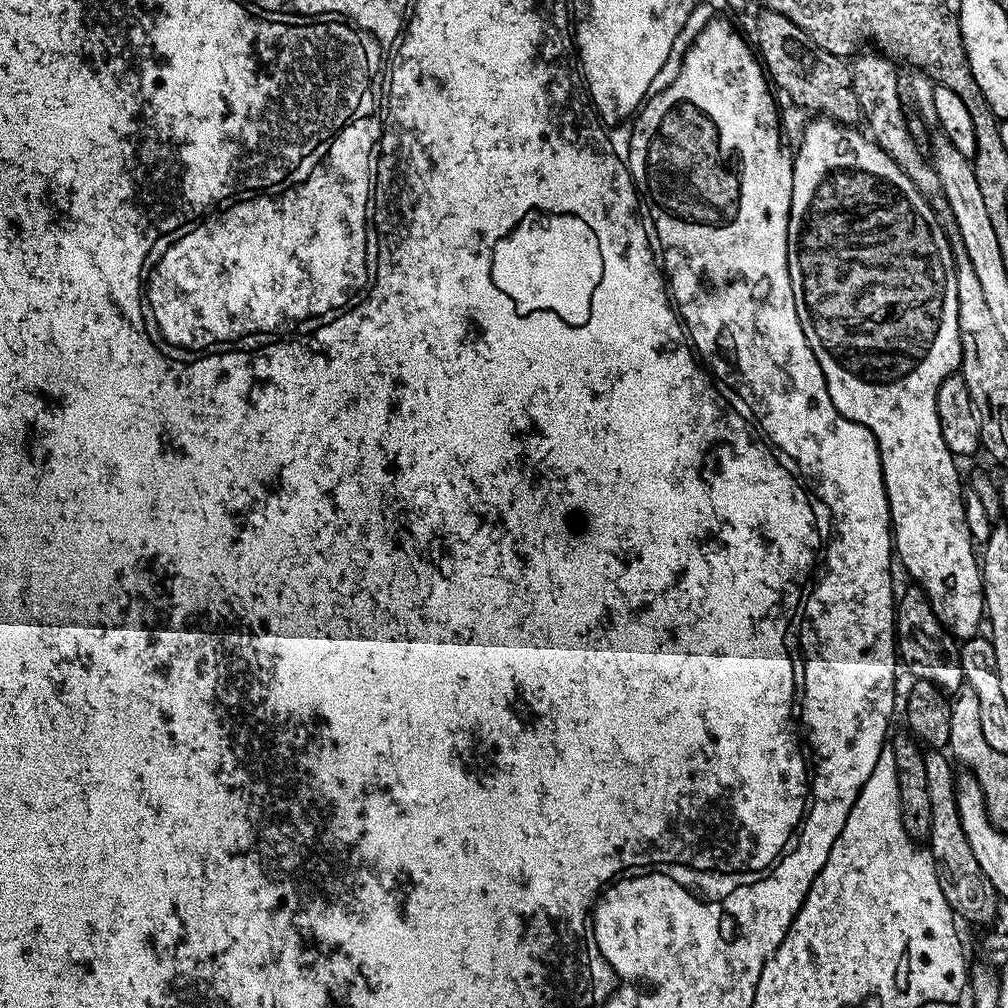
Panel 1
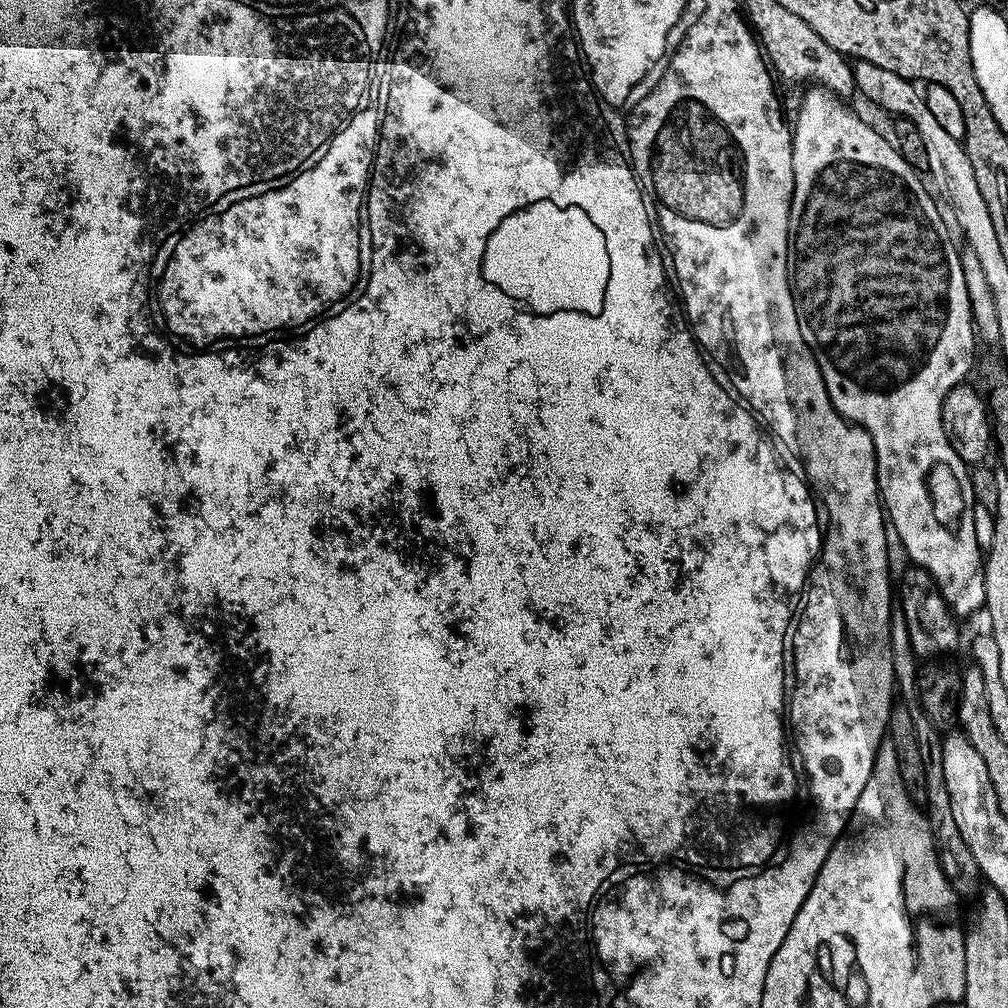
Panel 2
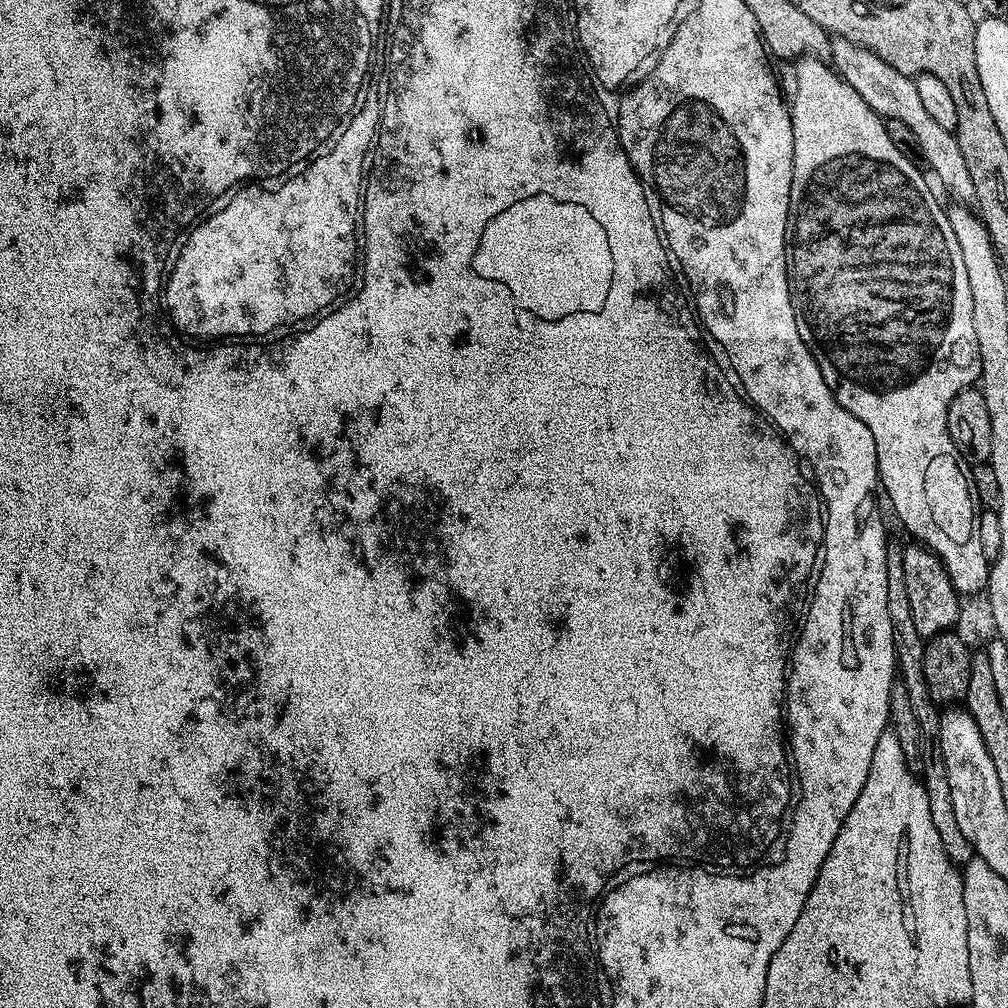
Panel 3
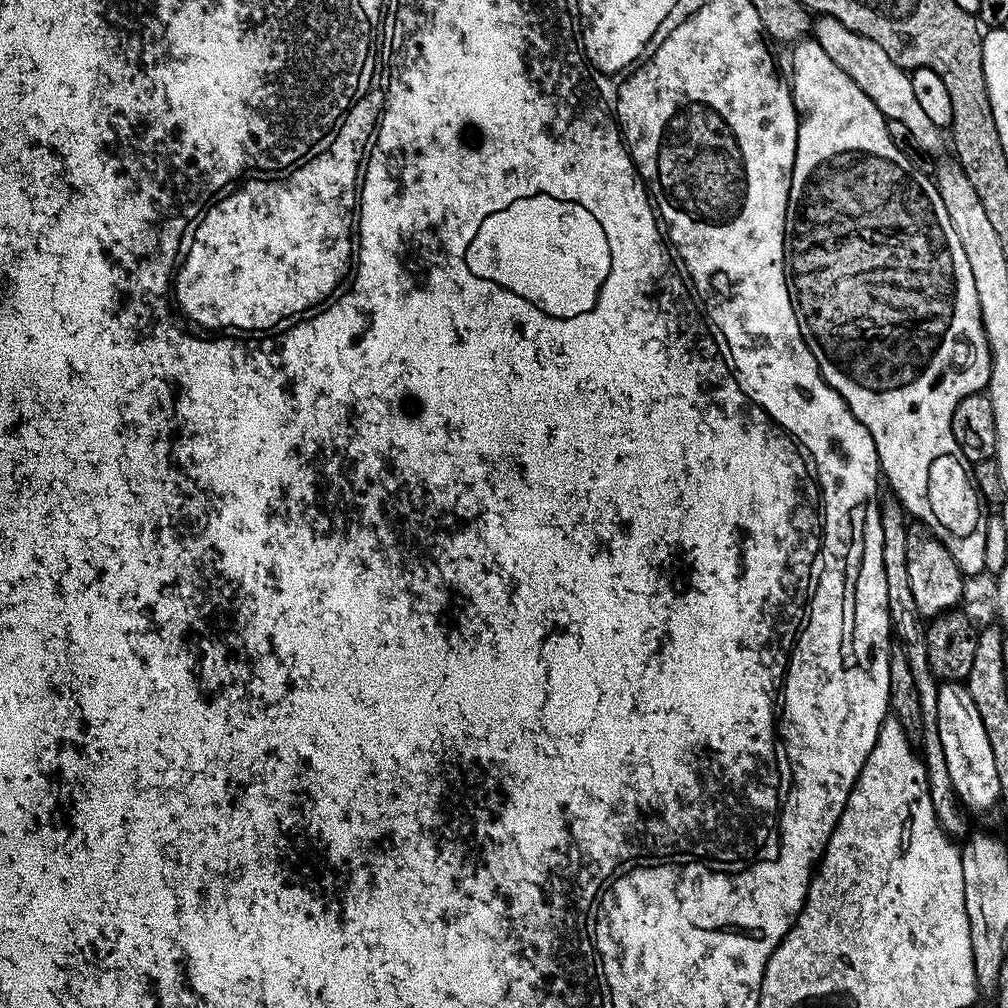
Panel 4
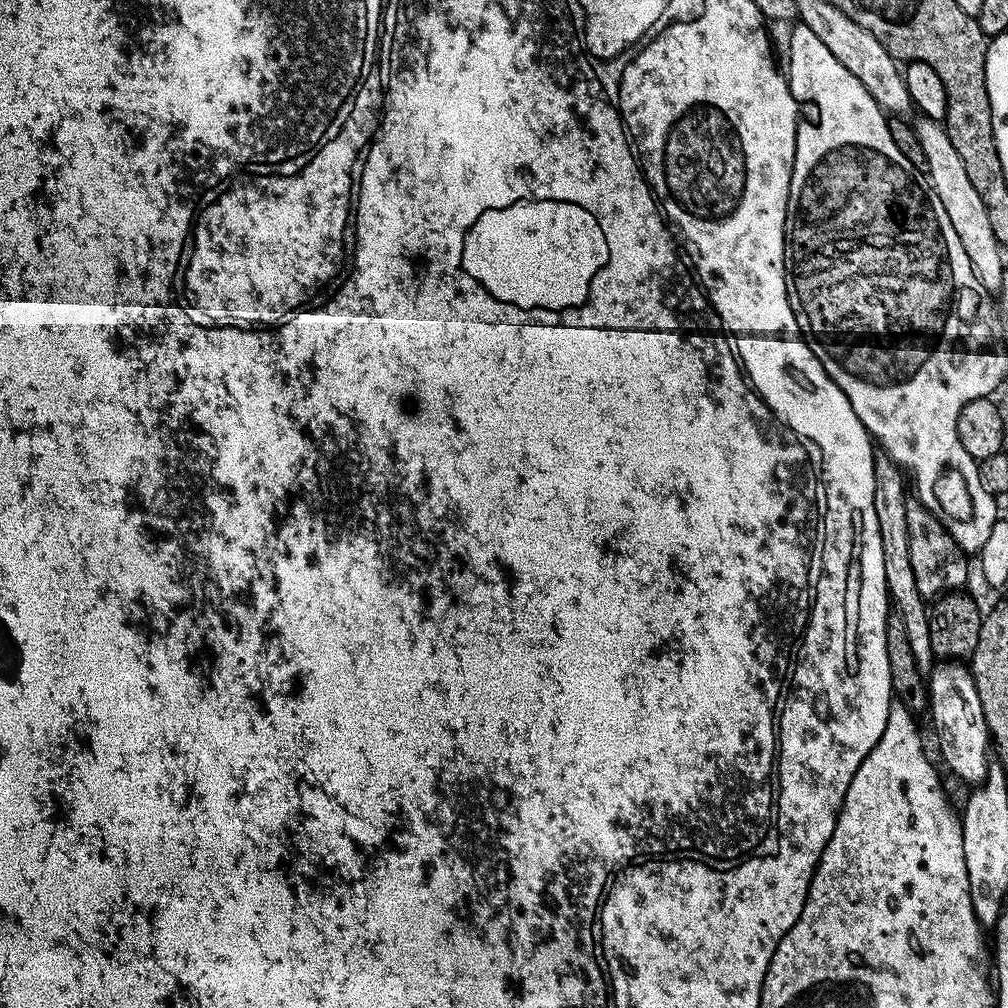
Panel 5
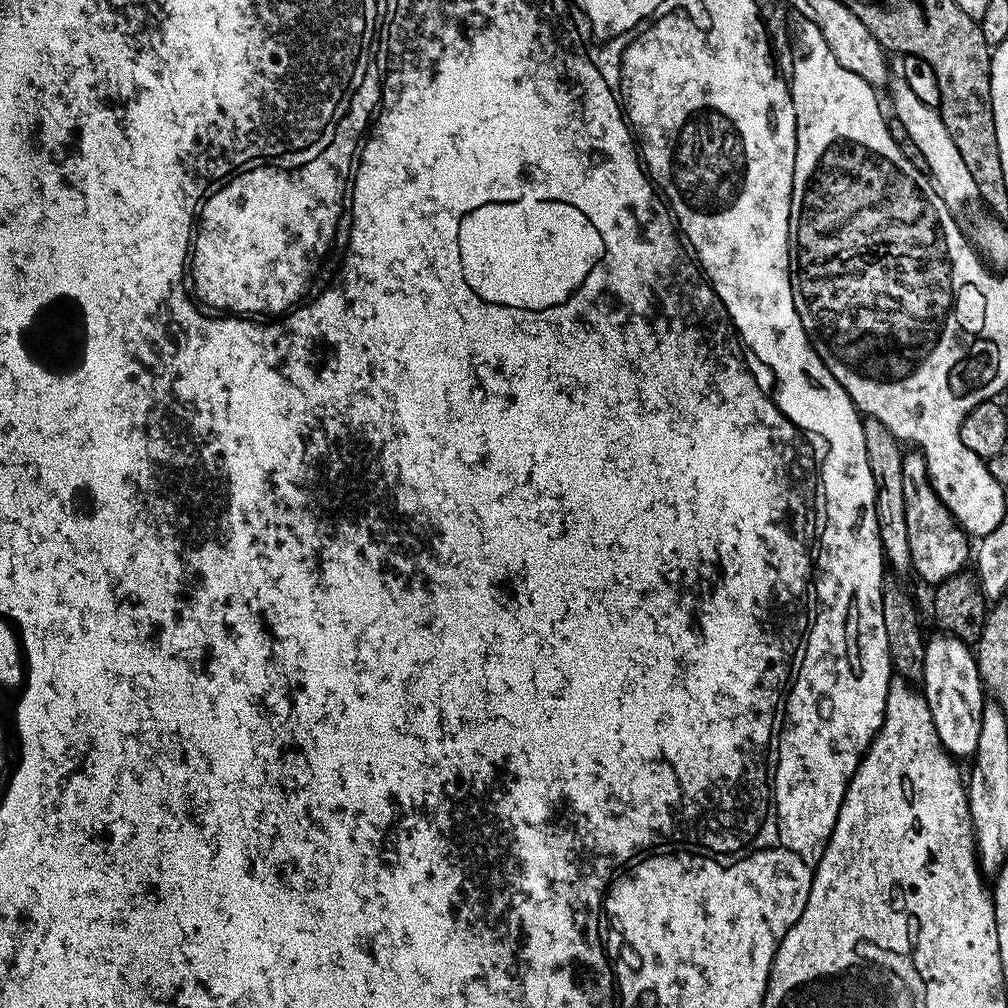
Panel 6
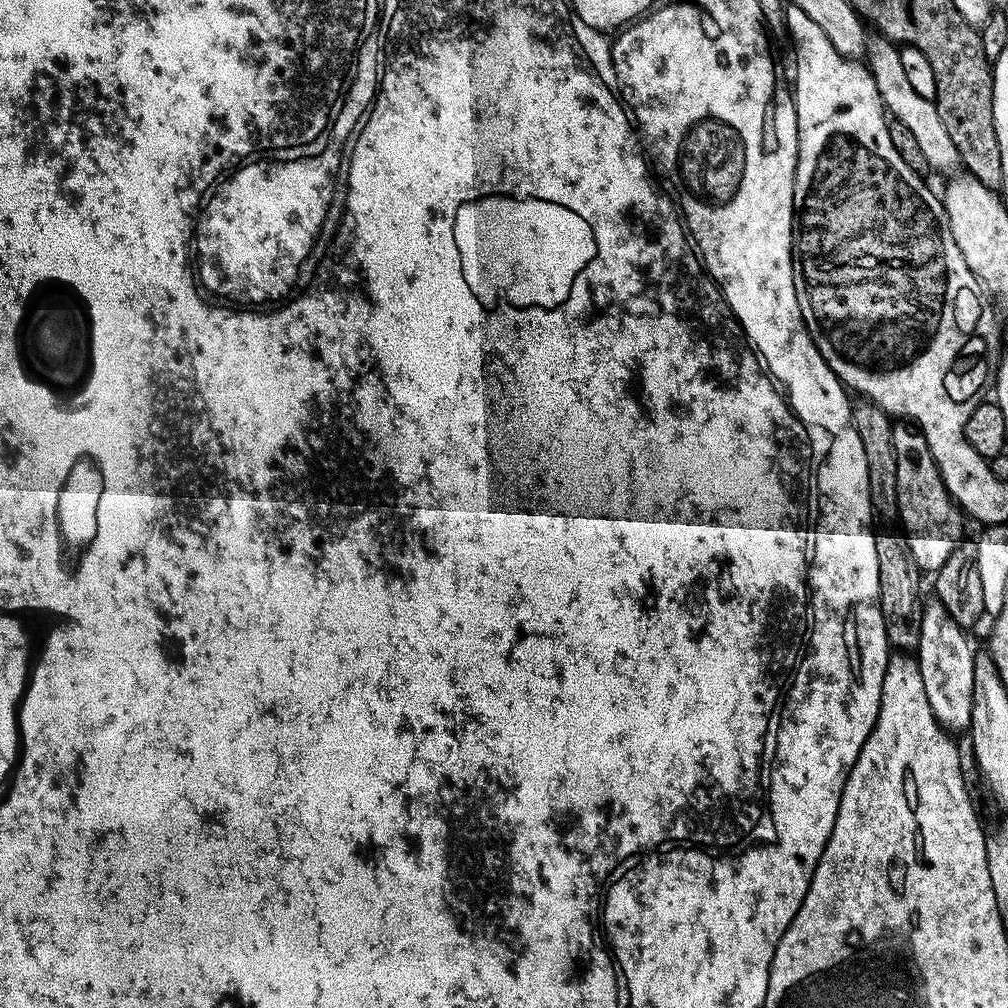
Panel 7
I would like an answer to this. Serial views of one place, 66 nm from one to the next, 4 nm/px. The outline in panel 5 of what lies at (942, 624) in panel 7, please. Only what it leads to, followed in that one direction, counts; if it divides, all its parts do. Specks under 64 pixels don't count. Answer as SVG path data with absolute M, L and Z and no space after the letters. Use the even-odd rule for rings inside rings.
M940 662L933 667L927 682L928 708L932 712L932 724L936 727L941 758L958 779L965 780L968 786L979 785L988 772L990 737L971 671L960 662Z

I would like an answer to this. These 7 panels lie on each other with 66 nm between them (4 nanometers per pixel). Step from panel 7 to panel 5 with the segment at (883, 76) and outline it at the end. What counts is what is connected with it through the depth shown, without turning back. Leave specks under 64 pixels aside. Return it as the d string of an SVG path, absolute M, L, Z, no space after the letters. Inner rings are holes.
M927 118L915 121L914 127L923 153L926 154L930 170L927 174L934 194L938 194L938 202L946 210L946 218L950 218L950 226L954 226L954 234L962 241L966 249L966 258L970 258L970 266L984 287L991 294L999 293L1003 286L1003 272L1006 269L1002 245L994 238L994 230L990 230L990 214L986 214L986 206L982 206L982 198L978 198L978 190L974 190L970 178L966 174L966 166L962 162L958 150L954 150L954 142L950 142L948 130L943 123Z

